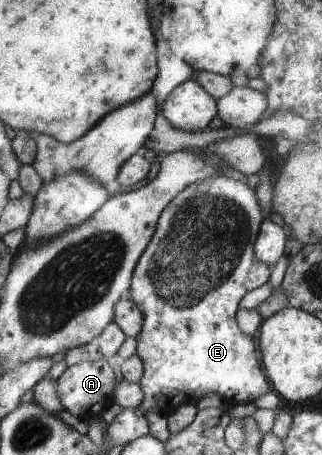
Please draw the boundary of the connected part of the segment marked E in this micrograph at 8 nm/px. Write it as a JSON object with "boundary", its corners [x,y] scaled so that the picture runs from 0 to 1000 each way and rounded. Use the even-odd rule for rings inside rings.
{"boundary":[[[693,385],[652,389],[578,411],[500,470],[478,523],[469,527],[466,541],[457,543],[441,567],[432,571],[429,585],[419,589],[404,631],[410,655],[429,666],[447,692],[447,716],[425,741],[429,778],[447,793],[450,804],[447,826],[435,837],[450,866],[438,895],[447,905],[463,903],[463,899],[488,899],[484,903],[519,914],[537,908],[559,890],[581,886],[609,890],[624,873],[655,868],[655,864],[674,864],[702,888],[767,886],[767,881],[789,884],[811,868],[823,868],[842,855],[842,848],[848,848],[832,833],[820,802],[811,802],[811,793],[798,785],[792,745],[786,745],[786,738],[758,734],[736,703],[739,679],[745,677],[752,657],[776,640],[835,620],[839,604],[845,602],[848,587],[807,571],[795,558],[795,530],[804,521],[820,477],[823,468],[811,462],[792,415],[773,411],[761,396],[730,396]]]}

